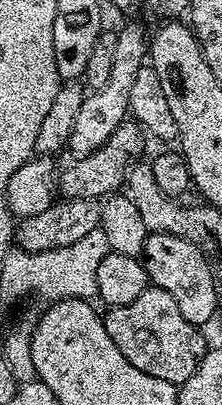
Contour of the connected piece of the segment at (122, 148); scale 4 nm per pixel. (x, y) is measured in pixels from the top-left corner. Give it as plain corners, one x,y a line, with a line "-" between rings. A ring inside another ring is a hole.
127,120
120,128
116,128
116,132
112,132
112,136
103,146
96,148
96,152
81,156
75,156
69,152
63,153
56,162
57,193
66,200
72,198
101,200
108,194
121,191
126,180
126,173
143,157
142,138
144,139
142,127
133,120

